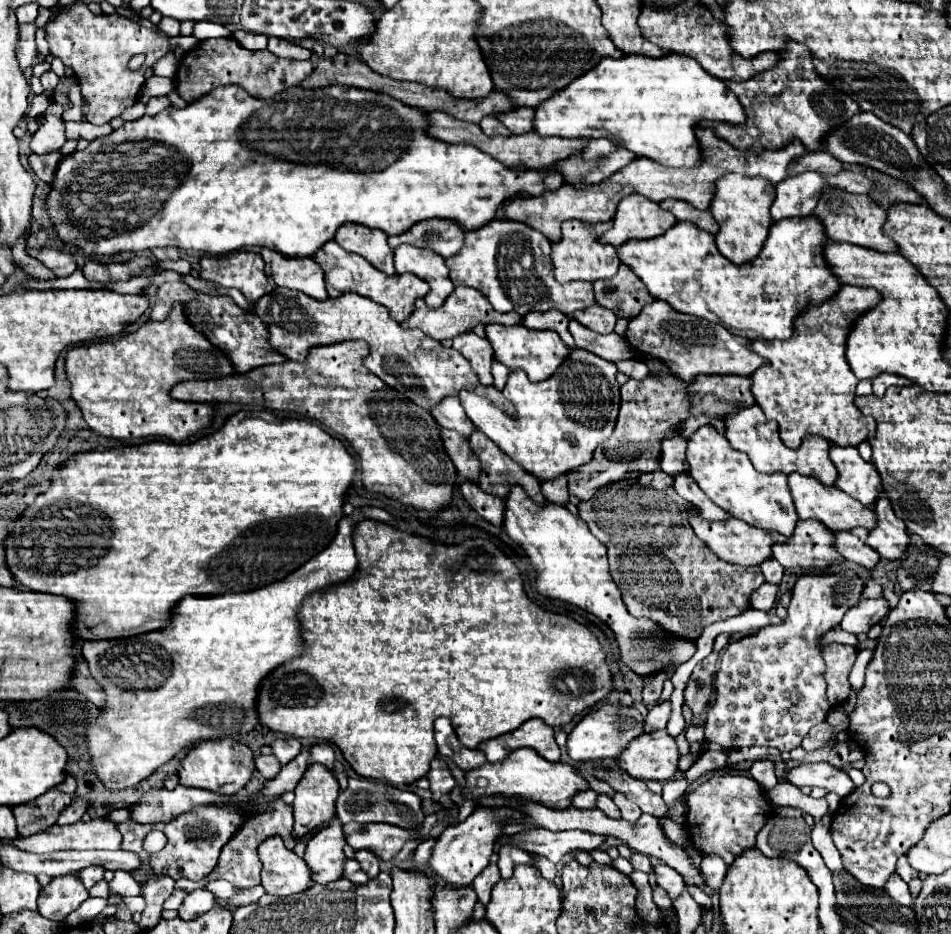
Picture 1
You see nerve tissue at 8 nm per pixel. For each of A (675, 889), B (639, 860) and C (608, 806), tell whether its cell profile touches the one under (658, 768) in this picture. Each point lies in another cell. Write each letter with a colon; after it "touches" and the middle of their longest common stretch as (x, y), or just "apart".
A: apart
B: apart
C: apart

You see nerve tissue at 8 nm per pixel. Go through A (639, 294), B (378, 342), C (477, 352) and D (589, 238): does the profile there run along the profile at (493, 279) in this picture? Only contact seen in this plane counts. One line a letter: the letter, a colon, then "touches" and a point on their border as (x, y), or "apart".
A: touches (593, 292)
B: apart
C: apart
D: touches (553, 272)

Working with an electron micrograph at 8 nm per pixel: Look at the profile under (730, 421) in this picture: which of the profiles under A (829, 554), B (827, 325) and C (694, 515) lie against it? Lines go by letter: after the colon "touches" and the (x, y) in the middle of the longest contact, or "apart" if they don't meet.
A: apart
B: touches (779, 434)
C: apart

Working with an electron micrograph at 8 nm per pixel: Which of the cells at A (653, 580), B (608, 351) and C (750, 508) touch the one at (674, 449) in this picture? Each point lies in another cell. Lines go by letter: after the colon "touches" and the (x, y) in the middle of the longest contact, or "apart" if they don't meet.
A: touches (664, 471)
B: apart
C: touches (685, 456)

